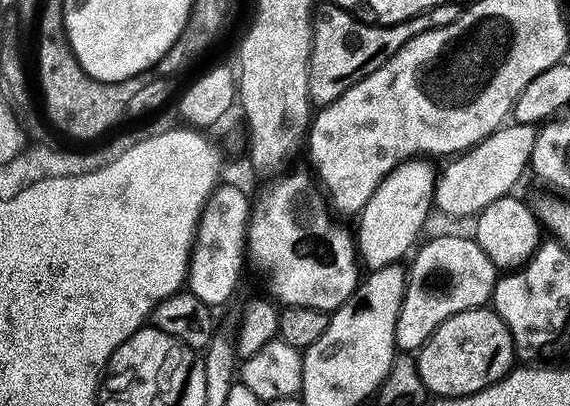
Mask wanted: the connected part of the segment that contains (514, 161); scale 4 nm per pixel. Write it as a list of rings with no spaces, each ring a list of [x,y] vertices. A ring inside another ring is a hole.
[[[512,122],[502,126],[474,149],[453,159],[437,177],[435,207],[452,218],[477,217],[490,204],[507,197],[531,167],[539,127],[532,122]]]

